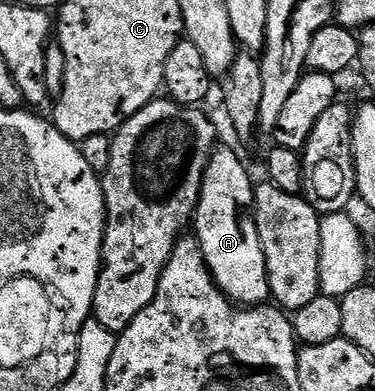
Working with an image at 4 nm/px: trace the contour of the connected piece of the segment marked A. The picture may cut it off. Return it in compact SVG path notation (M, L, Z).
M224 146L212 153L202 182L200 201L194 217L194 235L206 258L216 285L229 300L240 306L260 306L269 299L266 258L258 238L258 226L250 211L254 180L248 177L244 164Z

